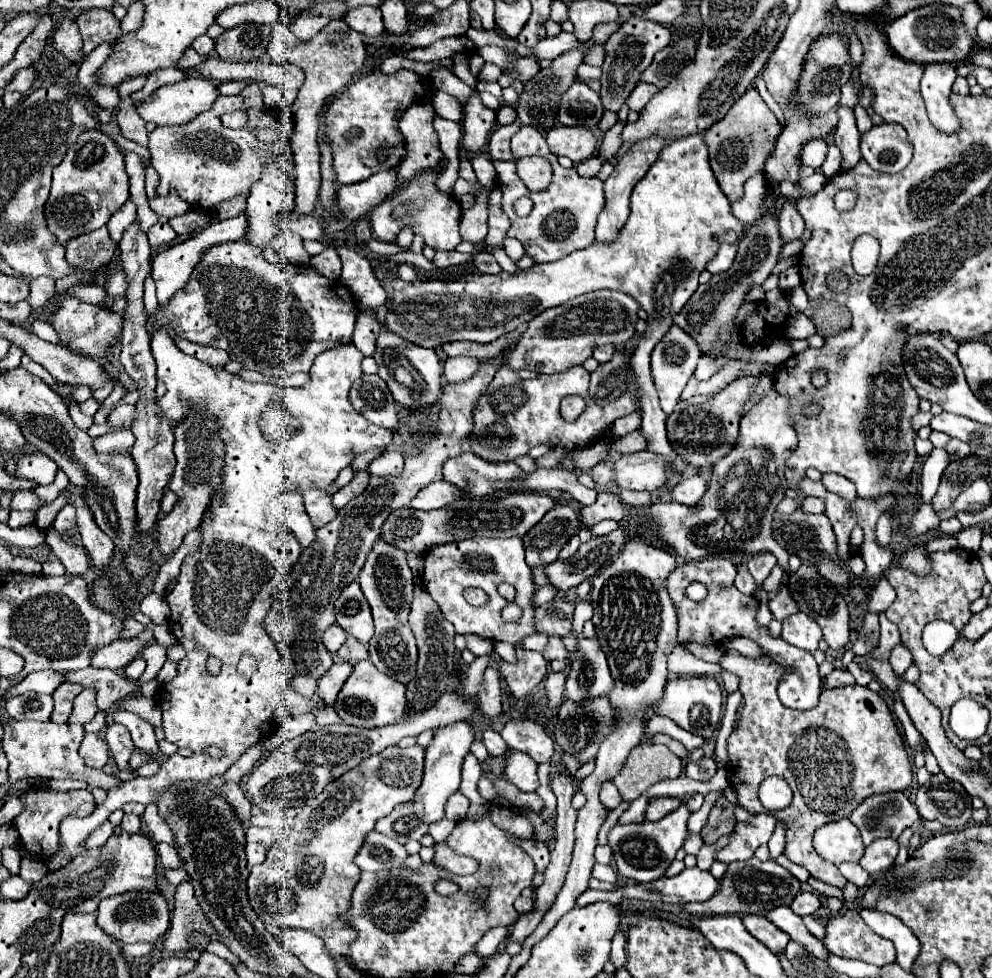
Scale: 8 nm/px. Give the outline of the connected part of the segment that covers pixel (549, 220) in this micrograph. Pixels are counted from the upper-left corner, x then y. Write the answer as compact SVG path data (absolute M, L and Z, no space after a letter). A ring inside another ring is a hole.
M530 126L520 128L512 136L512 154L514 154L514 158L532 156L532 154L548 158L552 164L554 176L552 176L552 184L544 192L530 192L518 178L514 160L510 160L510 162L492 160L494 168L498 172L498 184L502 190L502 208L508 214L508 218L512 220L508 236L518 238L524 244L526 254L532 256L536 262L554 262L554 260L568 256L574 250L588 248L594 242L596 218L598 218L600 210L604 210L604 180L600 180L596 176L584 178L584 176L576 174L574 168L562 168L558 164L556 156L548 150L544 134L540 134L538 130L534 130ZM522 196L528 196L534 202L534 210L526 218L520 218L514 212L514 202Z

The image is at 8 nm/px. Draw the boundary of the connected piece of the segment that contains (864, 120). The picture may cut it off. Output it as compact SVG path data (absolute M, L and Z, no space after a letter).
M860 104L854 108L854 114L856 114L858 130L860 130L862 134L864 134L864 132L868 132L868 130L874 126L874 124L872 124L872 120L870 120L870 116L868 116L868 112L866 112Z

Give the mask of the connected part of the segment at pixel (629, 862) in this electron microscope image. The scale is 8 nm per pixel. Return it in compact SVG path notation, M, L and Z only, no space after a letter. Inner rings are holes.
M682 802L678 810L670 812L658 822L614 826L608 834L608 844L614 852L618 874L636 882L654 882L656 878L662 878L666 868L672 864L676 852L688 838L688 828L686 828L688 818L690 818L690 808L686 802Z

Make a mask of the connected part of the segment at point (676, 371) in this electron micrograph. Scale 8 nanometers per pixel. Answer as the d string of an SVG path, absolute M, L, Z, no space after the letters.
M676 324L656 344L656 348L652 352L652 378L654 378L654 384L656 384L656 390L658 390L660 402L662 402L662 410L666 414L672 414L676 402L680 400L680 394L682 394L686 382L690 380L690 376L696 370L700 356L702 354L700 354L700 346L696 346L696 340L690 334L684 334L684 330L680 330Z

